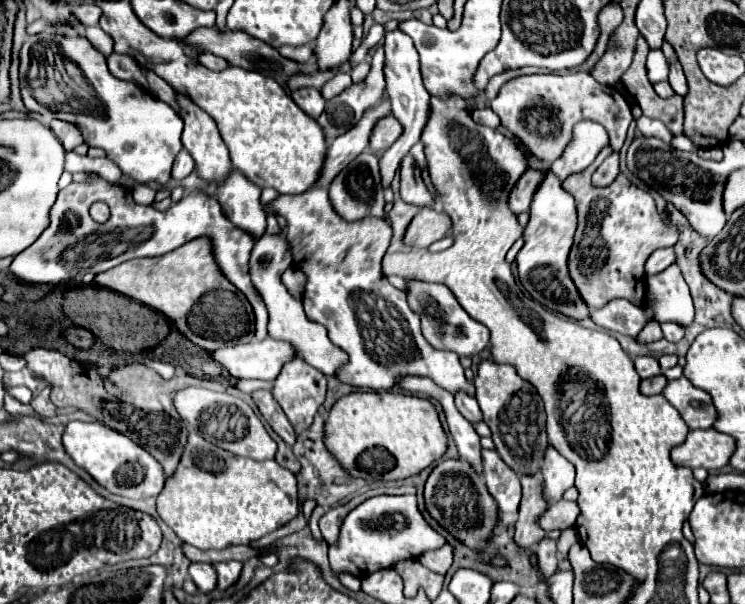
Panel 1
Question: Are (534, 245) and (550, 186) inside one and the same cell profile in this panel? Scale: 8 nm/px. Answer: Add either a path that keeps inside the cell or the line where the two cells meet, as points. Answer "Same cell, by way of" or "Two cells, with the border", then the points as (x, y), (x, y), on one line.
Same cell, by way of (542, 216)

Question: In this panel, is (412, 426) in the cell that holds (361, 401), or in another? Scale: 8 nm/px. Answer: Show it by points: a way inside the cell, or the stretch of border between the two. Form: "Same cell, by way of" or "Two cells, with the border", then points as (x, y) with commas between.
Same cell, by way of (382, 427)

